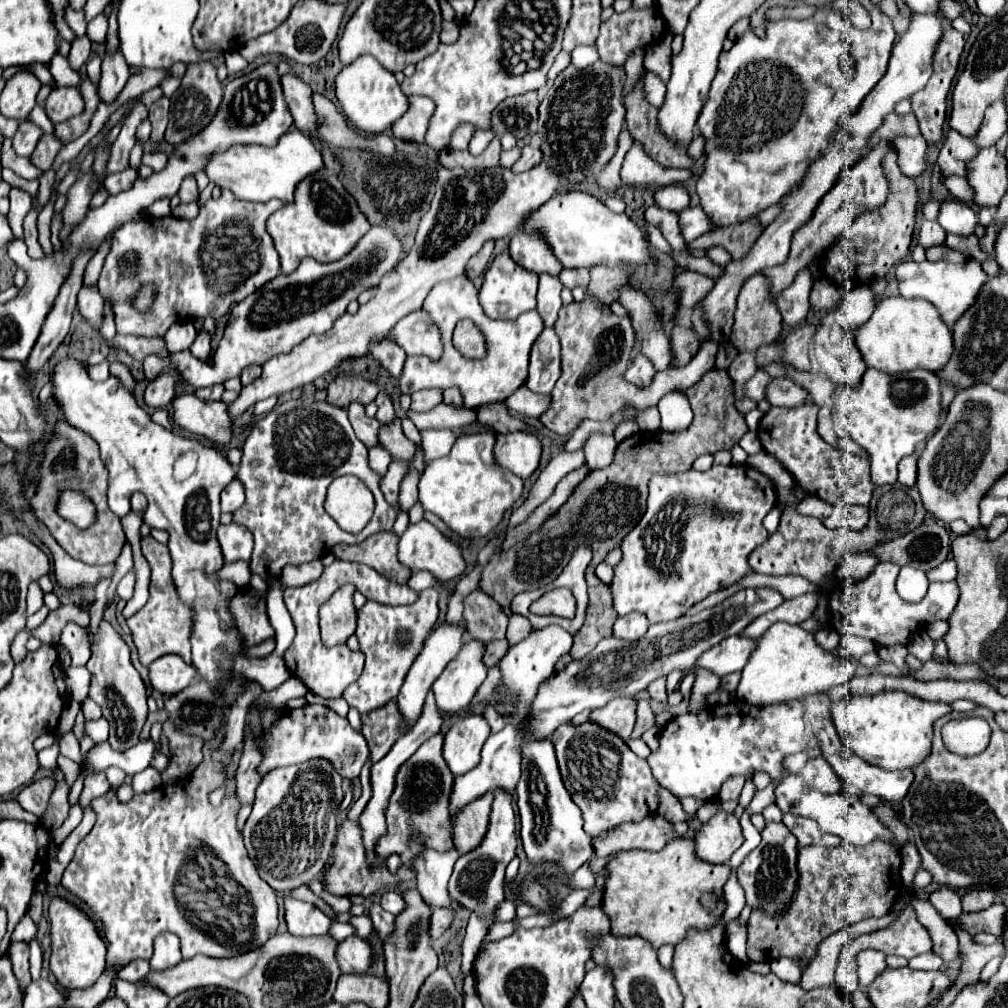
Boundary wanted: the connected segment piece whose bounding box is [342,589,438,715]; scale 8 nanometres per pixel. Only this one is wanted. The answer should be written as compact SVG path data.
M424 589L418 595L418 601L402 607L388 607L376 601L366 601L362 609L358 609L358 627L356 637L360 641L360 649L366 655L366 665L362 675L344 691L344 699L350 707L356 707L360 715L370 713L390 699L394 699L404 683L404 677L418 657L428 633L432 631L438 619L438 591Z

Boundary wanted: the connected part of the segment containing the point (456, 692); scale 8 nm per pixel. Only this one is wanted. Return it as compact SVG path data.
M478 641L462 645L456 659L450 661L434 681L434 695L440 711L458 713L470 705L488 671L482 663L482 651L484 645Z

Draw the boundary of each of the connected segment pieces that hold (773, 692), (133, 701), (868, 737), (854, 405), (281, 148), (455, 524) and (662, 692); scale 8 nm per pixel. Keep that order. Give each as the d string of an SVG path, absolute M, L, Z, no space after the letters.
M774 623L770 625L760 637L756 637L756 647L746 663L746 667L742 669L742 681L736 687L736 695L742 701L748 701L752 705L770 705L770 703L786 703L792 699L800 699L806 695L818 695L818 693L826 693L830 687L834 685L844 685L854 677L854 665L842 661L840 657L830 655L828 651L824 651L816 641L814 635L804 631L798 625L790 625L790 623Z
M102 621L98 635L94 637L92 643L92 657L86 663L86 669L92 673L92 683L90 683L90 699L94 699L106 721L110 723L110 745L116 751L130 749L132 745L138 743L140 731L144 727L146 715L148 715L148 705L146 705L146 687L140 679L140 673L134 669L130 663L130 649L128 645L120 639L116 629Z
M880 691L876 695L854 695L832 707L834 725L844 743L864 761L882 769L912 769L932 747L932 725L938 717L952 712L951 704L926 701L906 691Z
M866 369L862 385L858 391L848 391L844 387L838 389L838 403L836 409L832 413L834 425L836 429L846 429L852 439L868 453L870 461L872 461L872 473L870 473L870 481L878 487L878 485L886 485L886 483L896 483L896 465L902 457L916 453L918 445L924 443L930 435L934 435L934 431L940 425L940 377L932 371L924 371L924 369L916 369L916 371L908 371L908 373L896 373L896 375L888 375L882 371L874 371L874 369Z
M294 129L282 135L282 139L278 139L278 143L272 147L234 145L224 153L212 155L206 167L206 175L220 189L230 189L236 197L244 201L266 203L276 197L286 203L292 203L298 183L306 179L306 175L312 175L314 171L320 169L324 169L324 159L320 149L306 133Z
M494 433L462 435L456 439L452 451L426 465L420 475L420 503L424 511L438 515L452 531L460 537L484 537L498 527L504 513L520 499L524 489L524 479L502 469L494 461Z
M666 677L662 679L656 679L654 683L650 683L650 687L646 689L648 695L656 701L666 701Z

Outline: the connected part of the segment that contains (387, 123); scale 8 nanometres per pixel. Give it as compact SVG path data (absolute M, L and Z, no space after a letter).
M362 55L340 71L336 77L336 97L348 121L366 135L388 131L404 115L404 111L408 111L408 97L402 93L394 73L386 71L372 55Z

